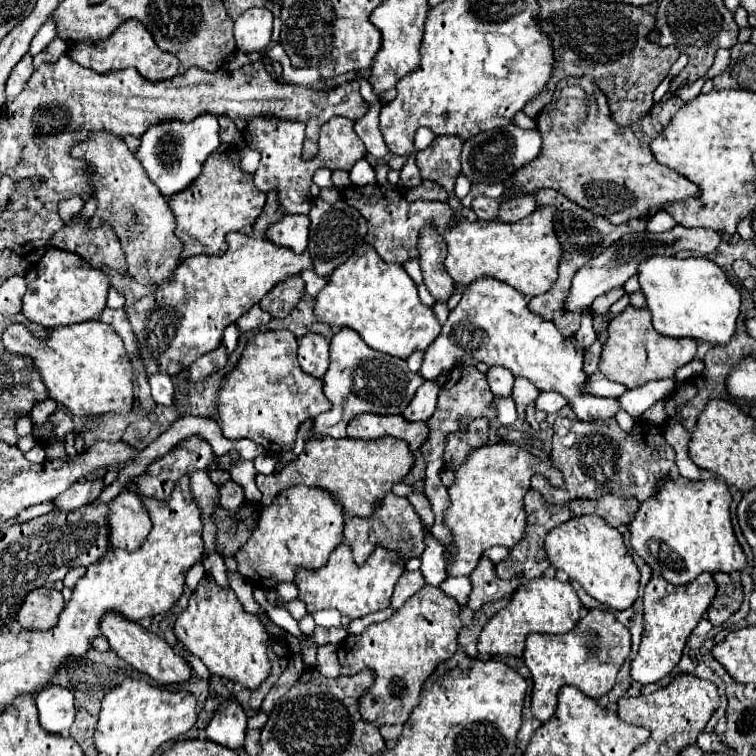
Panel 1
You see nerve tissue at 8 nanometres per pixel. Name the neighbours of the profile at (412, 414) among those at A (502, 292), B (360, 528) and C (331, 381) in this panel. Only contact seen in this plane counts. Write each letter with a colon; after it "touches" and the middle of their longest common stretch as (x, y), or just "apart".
A: touches (436, 377)
B: apart
C: touches (413, 397)

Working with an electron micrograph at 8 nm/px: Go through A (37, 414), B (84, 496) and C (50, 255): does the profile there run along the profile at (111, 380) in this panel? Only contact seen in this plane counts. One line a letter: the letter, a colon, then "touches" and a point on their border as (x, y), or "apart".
A: touches (53, 400)
B: apart
C: touches (73, 324)

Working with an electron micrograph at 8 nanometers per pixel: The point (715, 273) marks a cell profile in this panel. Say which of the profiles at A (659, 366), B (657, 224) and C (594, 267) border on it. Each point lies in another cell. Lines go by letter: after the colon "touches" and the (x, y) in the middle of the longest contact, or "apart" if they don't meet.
A: touches (661, 333)
B: apart
C: touches (650, 256)

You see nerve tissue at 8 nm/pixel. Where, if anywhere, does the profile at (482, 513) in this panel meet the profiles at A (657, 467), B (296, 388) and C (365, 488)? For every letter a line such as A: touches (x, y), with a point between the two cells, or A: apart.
A: touches (546, 478)
B: apart
C: apart

